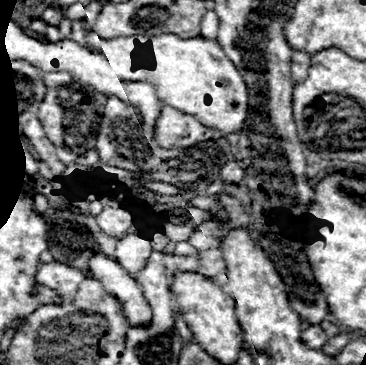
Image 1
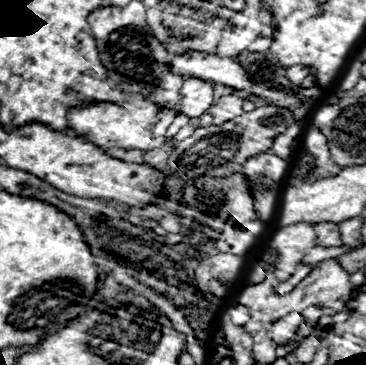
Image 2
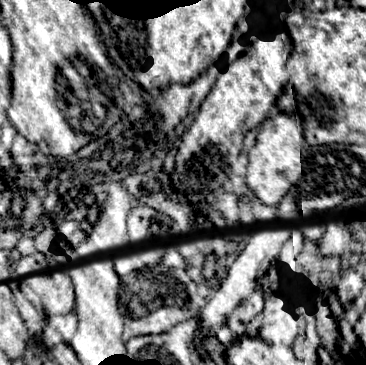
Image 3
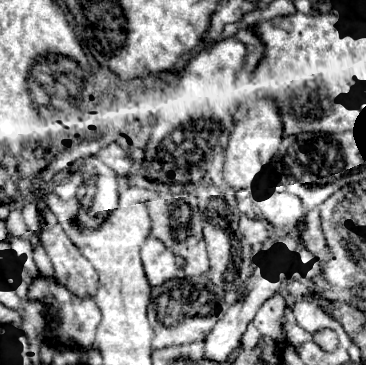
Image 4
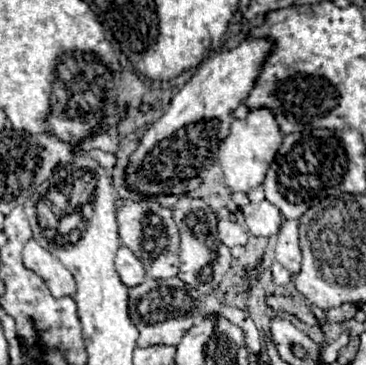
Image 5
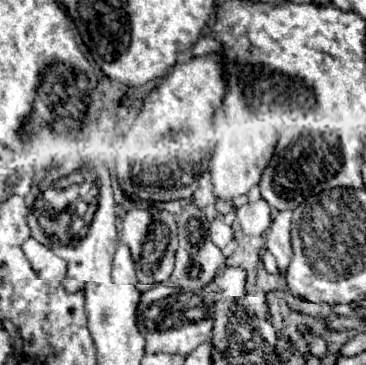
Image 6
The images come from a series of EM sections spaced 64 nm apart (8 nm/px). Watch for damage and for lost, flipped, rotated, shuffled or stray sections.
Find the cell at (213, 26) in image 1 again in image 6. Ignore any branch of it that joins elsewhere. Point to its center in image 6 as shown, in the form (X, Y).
(53, 323)

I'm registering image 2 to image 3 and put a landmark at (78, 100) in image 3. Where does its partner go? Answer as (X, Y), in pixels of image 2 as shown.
(141, 337)

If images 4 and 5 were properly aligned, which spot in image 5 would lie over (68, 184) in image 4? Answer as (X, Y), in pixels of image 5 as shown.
(69, 182)

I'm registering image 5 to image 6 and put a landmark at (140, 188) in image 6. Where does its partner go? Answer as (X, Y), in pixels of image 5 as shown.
(136, 195)

